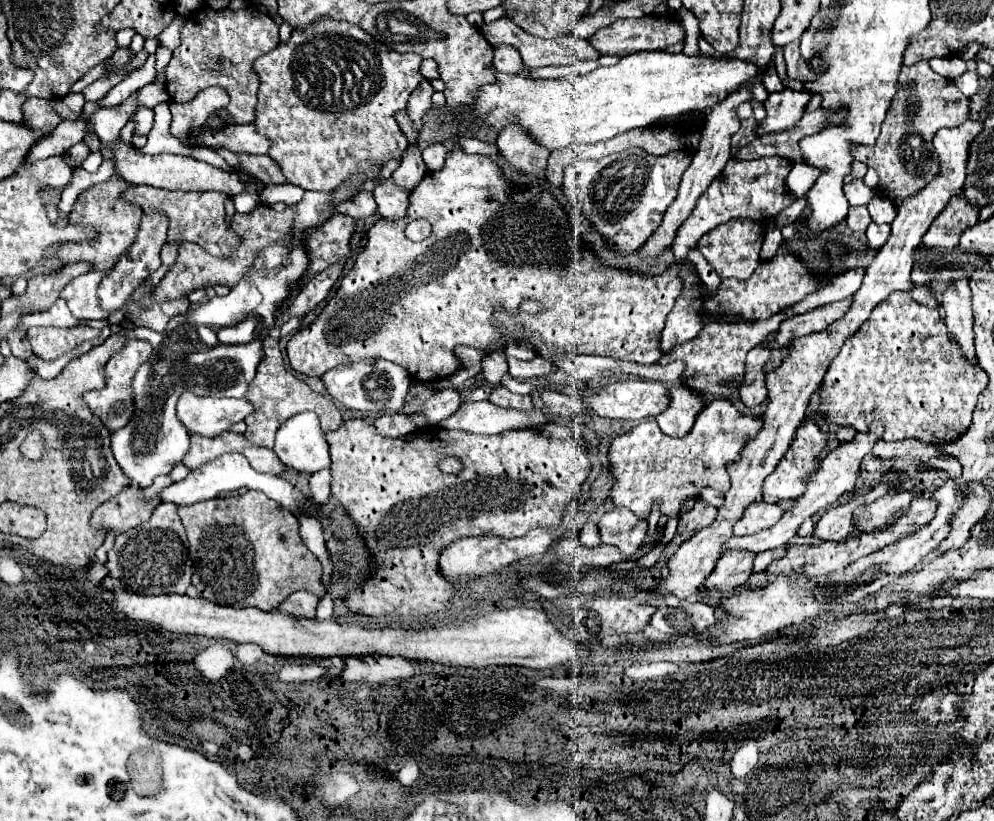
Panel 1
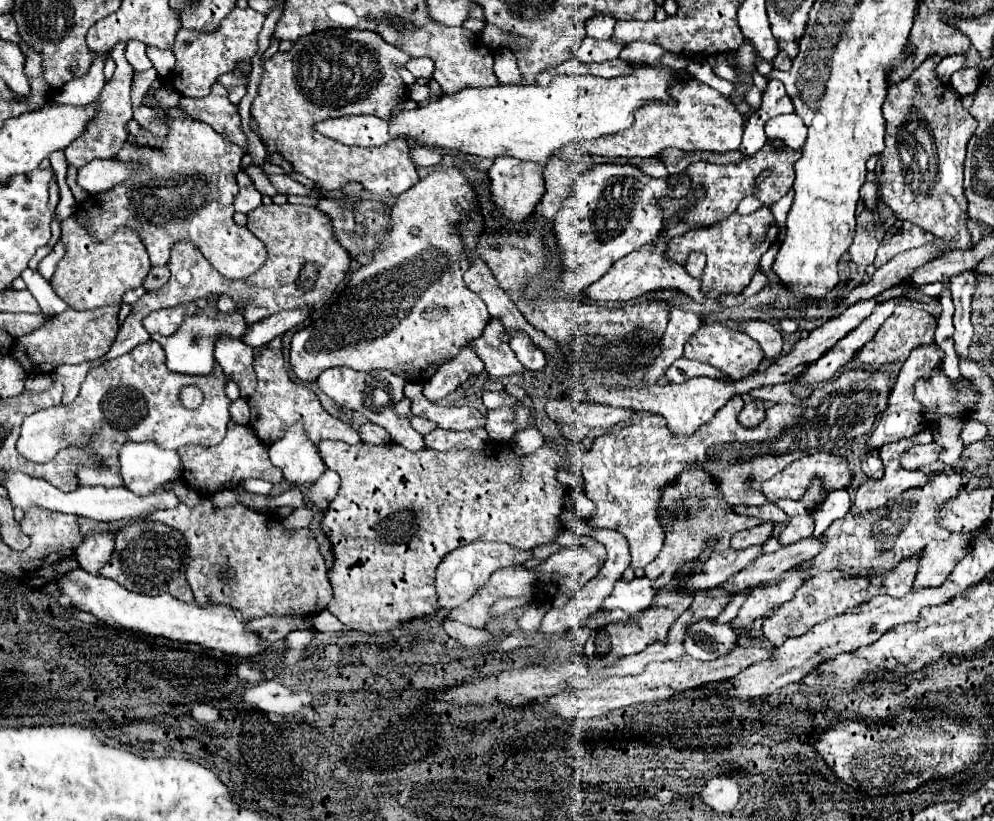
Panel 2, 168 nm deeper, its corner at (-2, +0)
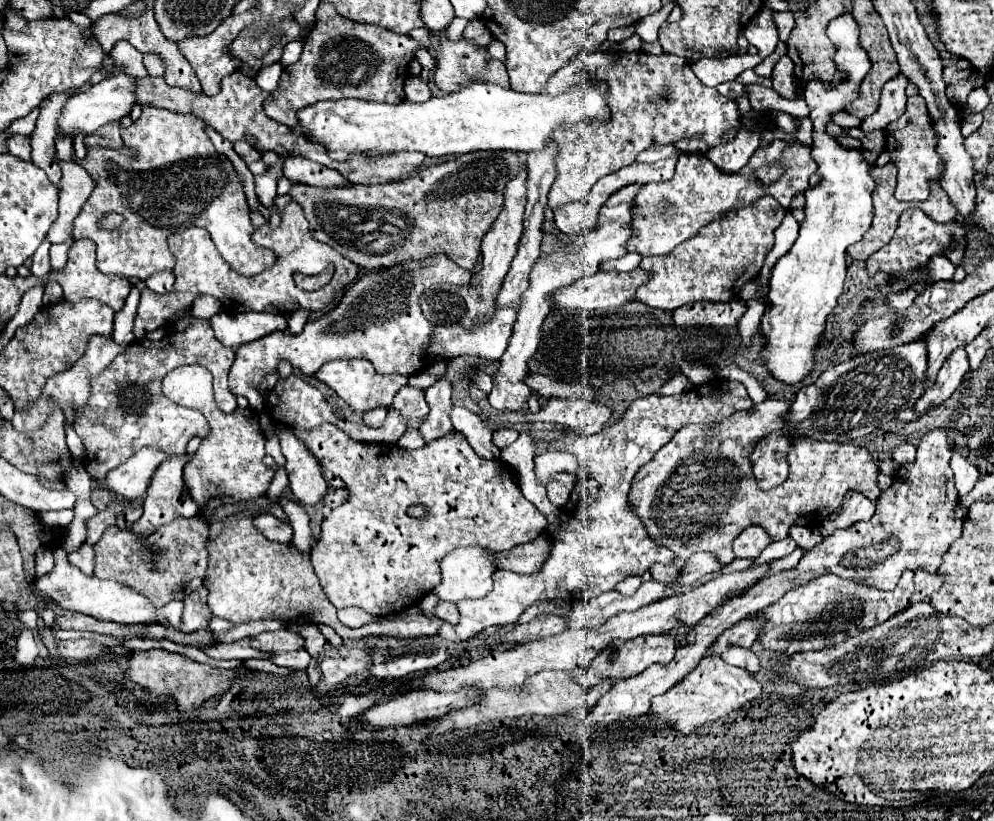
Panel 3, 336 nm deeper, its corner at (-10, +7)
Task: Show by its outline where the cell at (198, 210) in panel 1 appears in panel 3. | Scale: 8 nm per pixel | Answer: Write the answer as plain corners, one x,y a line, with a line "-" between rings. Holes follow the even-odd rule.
144,105
140,119
134,121
130,127
122,129
122,141
124,145
120,149
94,147
94,149
88,149
88,155
84,161
78,161
74,157
74,161
86,167
86,171
94,177
96,187
92,195
88,197
88,201
84,203
78,217
74,219
72,235
74,239
88,237
96,243
98,247
96,265
102,273
126,275
130,279
146,279
156,271
172,269
176,261
172,251
168,249
166,239
168,235
180,233
194,225
208,229
224,261
240,275
254,277
276,263
276,255
270,249
254,245
252,241
254,227
250,223
250,207
246,201
244,183
238,177
232,161
214,151
214,145
206,133
206,123
202,119
158,109
152,105
-
110,213
122,215
124,223
116,229
102,229
100,219

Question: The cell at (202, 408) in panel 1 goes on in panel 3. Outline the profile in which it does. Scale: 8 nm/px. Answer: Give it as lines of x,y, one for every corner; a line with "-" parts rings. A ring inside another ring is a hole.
194,319
184,331
174,331
172,337
164,337
160,341
150,341
150,339
134,341
132,345
126,347
126,353
120,353
100,375
94,375
92,381
90,381
92,391
90,391
88,401
82,407
78,407
76,413
74,413
76,415
74,429
76,429
78,437
82,439
84,447
86,447
86,455
88,455
86,457
86,471
92,477
92,485
102,485
108,471
112,471
114,467
124,463
130,455
134,455
144,445
160,447
162,451
166,451
170,455
184,455
186,443
190,439
208,437
210,435
210,425
208,425
206,417
200,411
186,409
186,407
180,407
174,401
170,401
162,393
162,379
166,377
166,373
170,373
176,367
194,365
194,363
204,365
214,378
214,397
216,397
216,403
218,403
220,411
232,413
238,407
236,395
228,389
228,371
230,371
232,361
234,361
234,349
222,345
214,337
210,321
208,319

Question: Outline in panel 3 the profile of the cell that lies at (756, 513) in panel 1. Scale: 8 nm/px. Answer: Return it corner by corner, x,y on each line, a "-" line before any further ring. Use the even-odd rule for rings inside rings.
750,525
748,529
744,529
736,541
734,541
734,555
736,557
758,557
762,553
762,549
772,541
772,537
768,535
768,531
760,525

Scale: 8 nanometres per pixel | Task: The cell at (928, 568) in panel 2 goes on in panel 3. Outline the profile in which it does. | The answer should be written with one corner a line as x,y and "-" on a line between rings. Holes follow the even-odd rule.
922,567
922,569
916,569
914,583
916,583
916,591
914,591
910,603
930,601
930,595
936,589
940,589
940,585
942,585
942,575
938,575
938,571
928,571
926,567

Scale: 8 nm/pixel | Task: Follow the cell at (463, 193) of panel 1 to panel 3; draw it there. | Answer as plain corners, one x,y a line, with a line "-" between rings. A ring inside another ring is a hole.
432,255
428,259
422,261
404,261
392,267
384,267
384,269
372,269
366,271
342,297
342,301
338,303
336,309
332,309
330,313
322,315
316,321
308,321
304,325
304,331
300,335
290,335
288,331
274,331
272,335
266,335
258,341
252,343
244,343
236,349
236,359
232,363
230,369
230,377
228,377
228,385
230,391
234,395
244,395
250,403
252,409
256,411
264,411
262,405
262,395
258,391
258,385
262,381
262,377
270,371
276,371
276,363
280,359
288,359
292,363
292,367
300,369
304,375
314,375
324,363
334,361
334,359
368,359
374,369
378,373
398,373
398,375
414,375
414,373
422,373
428,371
428,365
434,365
436,359
440,357
430,357
428,353
428,345
430,345
430,335
436,329
436,325
428,323
428,319
424,319
422,309
420,309
420,297
424,293
424,289
436,285
436,283
450,283
450,285
470,285
472,273
464,271
460,265
456,265
450,257
444,255

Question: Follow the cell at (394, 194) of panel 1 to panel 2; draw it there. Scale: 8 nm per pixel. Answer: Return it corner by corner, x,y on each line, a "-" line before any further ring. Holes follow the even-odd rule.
328,30
322,34
316,32
294,42
290,52
276,52
270,60
264,60
264,74
258,88
258,96
252,104
252,116
258,122
260,134
268,142
272,164
284,168
288,174
296,172
310,178
322,190
338,190
350,182
360,182
374,196
390,200
412,188
418,182
418,174
414,164
410,162
410,148
404,140
394,140
386,146
362,150
324,138
312,128
312,122
322,122
326,118
346,114
374,114
382,120
388,120
392,116
392,108
408,98
408,88
396,72
396,68
404,66
408,60
410,56
406,52
392,44
386,44
378,34
370,30

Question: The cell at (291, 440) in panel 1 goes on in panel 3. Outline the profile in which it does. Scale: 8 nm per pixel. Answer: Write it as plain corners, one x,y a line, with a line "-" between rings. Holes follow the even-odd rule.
290,429
280,431
278,439
286,457
286,471
292,493
302,503
318,503
328,489
322,477
322,463
310,453
306,443
302,443

